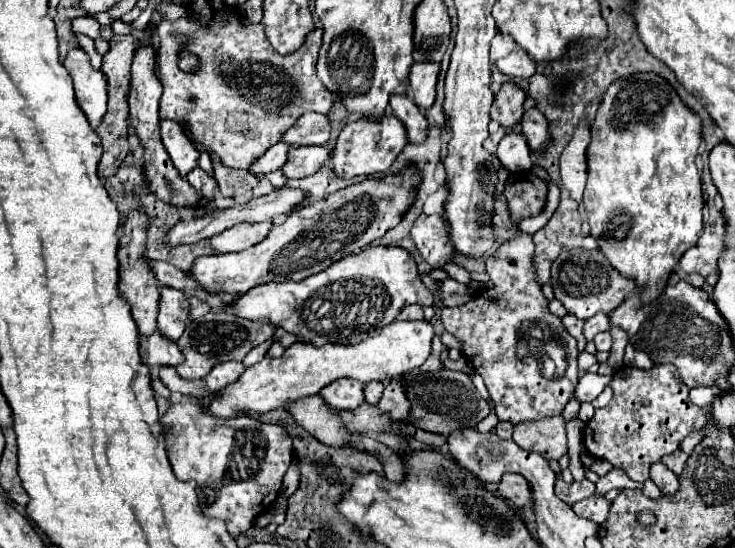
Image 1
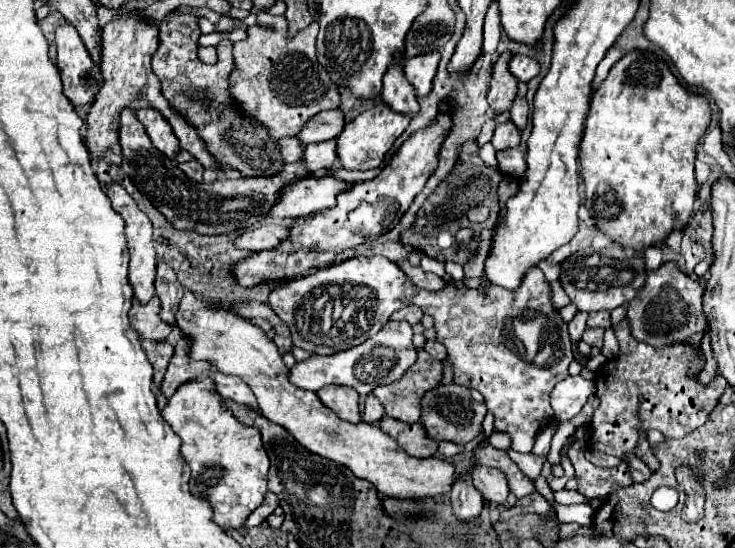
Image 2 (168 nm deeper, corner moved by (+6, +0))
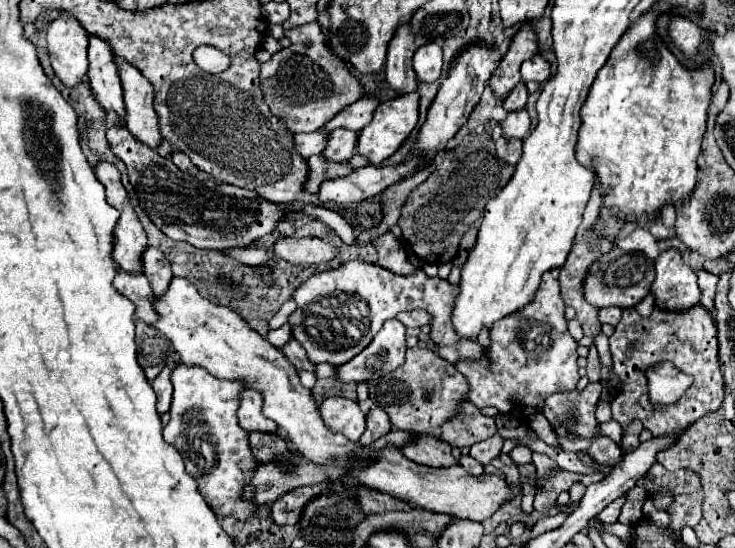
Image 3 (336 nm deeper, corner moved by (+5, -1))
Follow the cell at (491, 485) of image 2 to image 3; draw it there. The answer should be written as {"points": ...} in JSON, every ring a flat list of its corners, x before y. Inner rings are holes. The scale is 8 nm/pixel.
{"points":[[462,455,462,457,460,457,460,465,462,465,470,475,476,475,476,477,478,477,478,475,484,473,484,467,482,467,476,459,472,459,470,455]]}

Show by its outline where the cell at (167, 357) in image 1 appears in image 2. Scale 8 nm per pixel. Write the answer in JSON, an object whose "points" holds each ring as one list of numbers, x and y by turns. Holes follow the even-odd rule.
{"points":[[133,296,133,306,129,310,129,322,133,330,139,332,141,338,153,338,153,340,167,340,171,326,161,320,159,316,159,298,153,296,149,302,137,302]]}

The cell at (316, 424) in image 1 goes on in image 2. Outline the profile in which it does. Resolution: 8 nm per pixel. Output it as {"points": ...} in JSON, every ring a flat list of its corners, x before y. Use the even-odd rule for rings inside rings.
{"points":[[187,290,175,312,175,326,191,342,189,356,193,360,205,360,223,374,239,376,253,390,259,410,267,420,283,426,309,452,347,466,357,478,371,482,381,496,399,500,437,498,451,492,459,478,453,462,435,456,425,460,413,458,405,454,379,426,365,422,351,424,331,414,315,392,301,390,289,382,289,368,283,364,275,342,269,340,259,326,253,326,233,310,221,308]]}

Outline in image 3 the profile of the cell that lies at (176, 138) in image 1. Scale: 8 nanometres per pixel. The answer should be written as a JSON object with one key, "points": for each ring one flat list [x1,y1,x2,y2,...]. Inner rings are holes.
{"points":[[118,59,118,71,126,103,126,127,144,145,158,149,162,135,158,131,158,115,154,111,154,87,150,81,126,59]]}

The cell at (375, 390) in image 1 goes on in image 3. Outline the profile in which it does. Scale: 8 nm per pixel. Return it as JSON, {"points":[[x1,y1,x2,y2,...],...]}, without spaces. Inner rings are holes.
{"points":[[372,405,366,415,366,431,360,437,360,443,362,445,374,443,382,435,386,435,390,431,390,427,392,427,392,423,390,423,386,411,382,411,382,407,378,407,378,405]]}

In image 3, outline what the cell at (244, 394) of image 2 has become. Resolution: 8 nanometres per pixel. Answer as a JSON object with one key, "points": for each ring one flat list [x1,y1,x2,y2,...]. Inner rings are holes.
{"points":[[242,389,240,391,240,407,238,407,238,421,244,431,268,431,268,433,280,433,282,431,262,413,262,395,254,389]]}

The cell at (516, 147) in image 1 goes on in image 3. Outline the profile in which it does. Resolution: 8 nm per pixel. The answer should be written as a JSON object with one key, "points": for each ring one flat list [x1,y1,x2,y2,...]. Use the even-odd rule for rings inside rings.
{"points":[[526,109,522,111,514,111,508,113,508,117,500,123,502,127,502,135,506,135,506,139,524,139,528,135,530,129,530,117,526,113]]}

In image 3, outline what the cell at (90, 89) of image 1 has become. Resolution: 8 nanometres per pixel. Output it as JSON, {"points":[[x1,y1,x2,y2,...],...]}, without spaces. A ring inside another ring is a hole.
{"points":[[62,13,56,17,48,29,48,51,56,77,66,87,76,87,84,83,88,71,88,35,72,15]]}

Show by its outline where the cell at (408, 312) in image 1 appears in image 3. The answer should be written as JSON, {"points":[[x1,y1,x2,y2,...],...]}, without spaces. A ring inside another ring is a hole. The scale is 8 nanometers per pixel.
{"points":[[406,311,406,313,398,313,396,315,406,327,422,327,428,325,430,315,426,311]]}

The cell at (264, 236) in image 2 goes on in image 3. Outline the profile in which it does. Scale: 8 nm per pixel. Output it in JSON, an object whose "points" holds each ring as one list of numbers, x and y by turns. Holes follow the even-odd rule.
{"points":[[280,237,272,243,272,251,294,263,294,265,320,265,328,263,332,257,336,257,336,247,328,245,322,239,306,237,306,239,294,239,294,237]]}

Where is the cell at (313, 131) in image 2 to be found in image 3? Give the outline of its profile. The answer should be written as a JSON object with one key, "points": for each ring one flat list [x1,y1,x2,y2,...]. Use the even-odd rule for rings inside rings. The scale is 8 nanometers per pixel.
{"points":[[362,97,356,103,350,103,350,107,344,107,338,115,334,115,334,119,330,119,330,123,326,123,326,127,322,127,320,131,332,133,334,129,340,127,350,131,360,131,362,127,366,127,366,123,370,123,376,105,378,101,374,97]]}

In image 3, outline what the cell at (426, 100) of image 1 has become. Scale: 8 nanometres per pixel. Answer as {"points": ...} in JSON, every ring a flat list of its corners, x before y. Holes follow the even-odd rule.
{"points":[[436,43,416,49,414,53,414,71,420,83,432,83,442,73,442,49]]}

